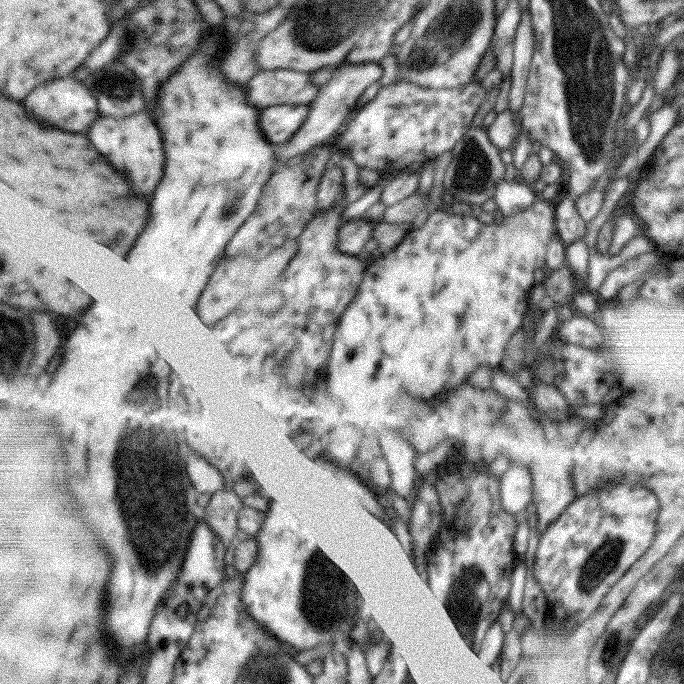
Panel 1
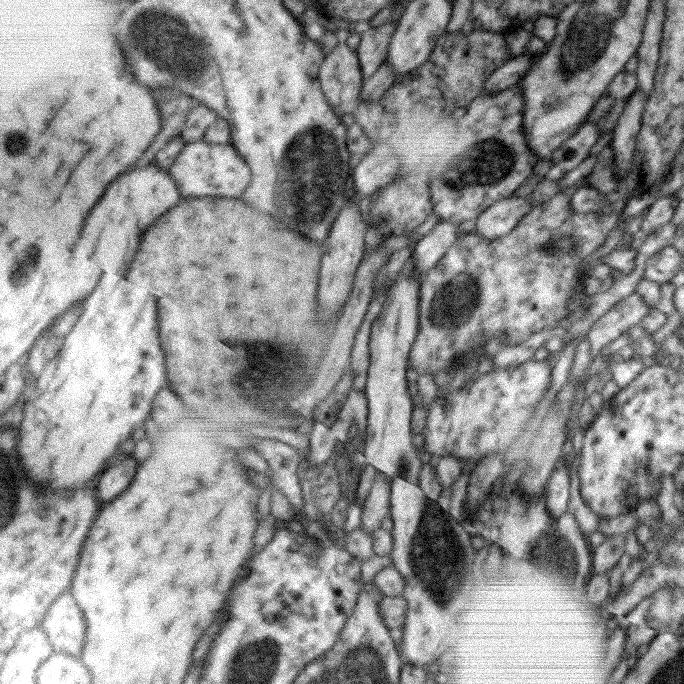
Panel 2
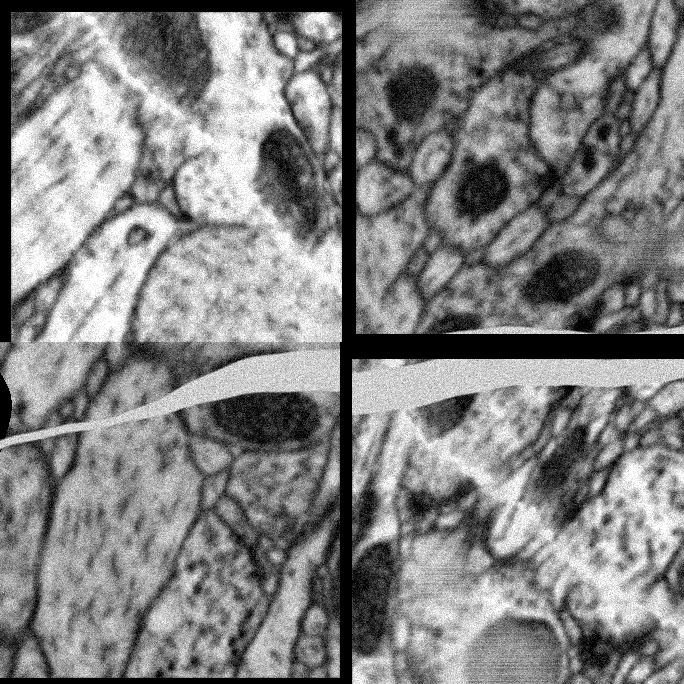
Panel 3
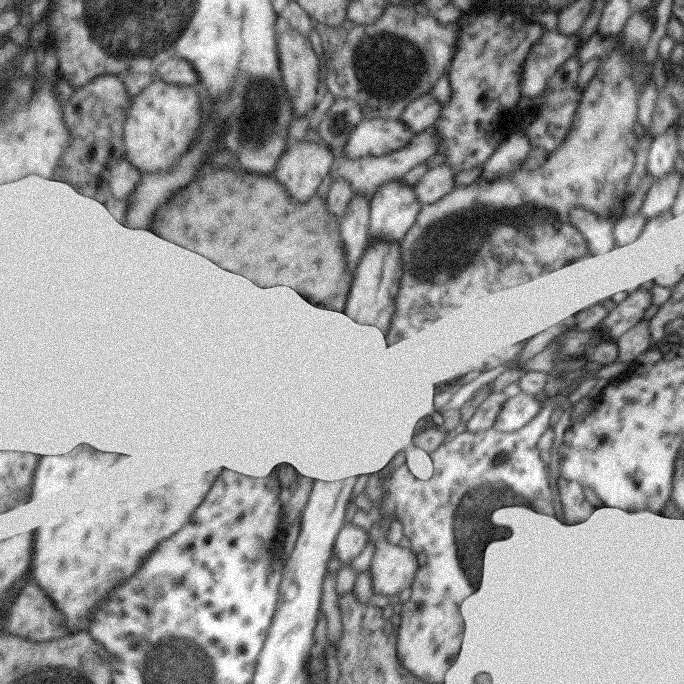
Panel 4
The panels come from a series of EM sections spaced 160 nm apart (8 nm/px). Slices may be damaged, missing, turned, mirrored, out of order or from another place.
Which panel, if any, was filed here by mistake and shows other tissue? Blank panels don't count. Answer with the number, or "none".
none

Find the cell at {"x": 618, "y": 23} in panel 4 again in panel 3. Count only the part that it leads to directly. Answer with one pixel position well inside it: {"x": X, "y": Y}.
{"x": 645, "y": 98}

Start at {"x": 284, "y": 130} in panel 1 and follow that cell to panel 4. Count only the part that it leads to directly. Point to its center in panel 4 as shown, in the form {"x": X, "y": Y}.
{"x": 376, "y": 138}

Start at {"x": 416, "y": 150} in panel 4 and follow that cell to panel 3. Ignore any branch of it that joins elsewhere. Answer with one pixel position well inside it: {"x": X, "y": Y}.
{"x": 383, "y": 250}

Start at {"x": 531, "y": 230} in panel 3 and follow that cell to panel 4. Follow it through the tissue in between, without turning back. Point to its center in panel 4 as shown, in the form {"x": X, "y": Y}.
{"x": 508, "y": 159}

